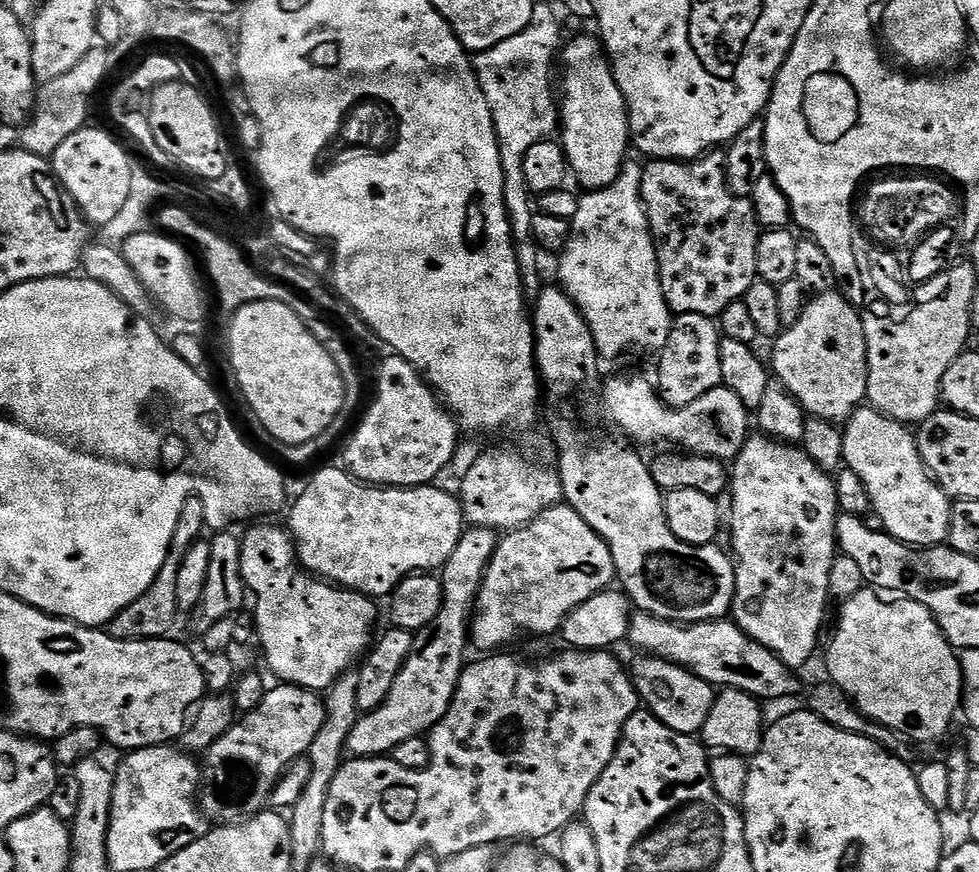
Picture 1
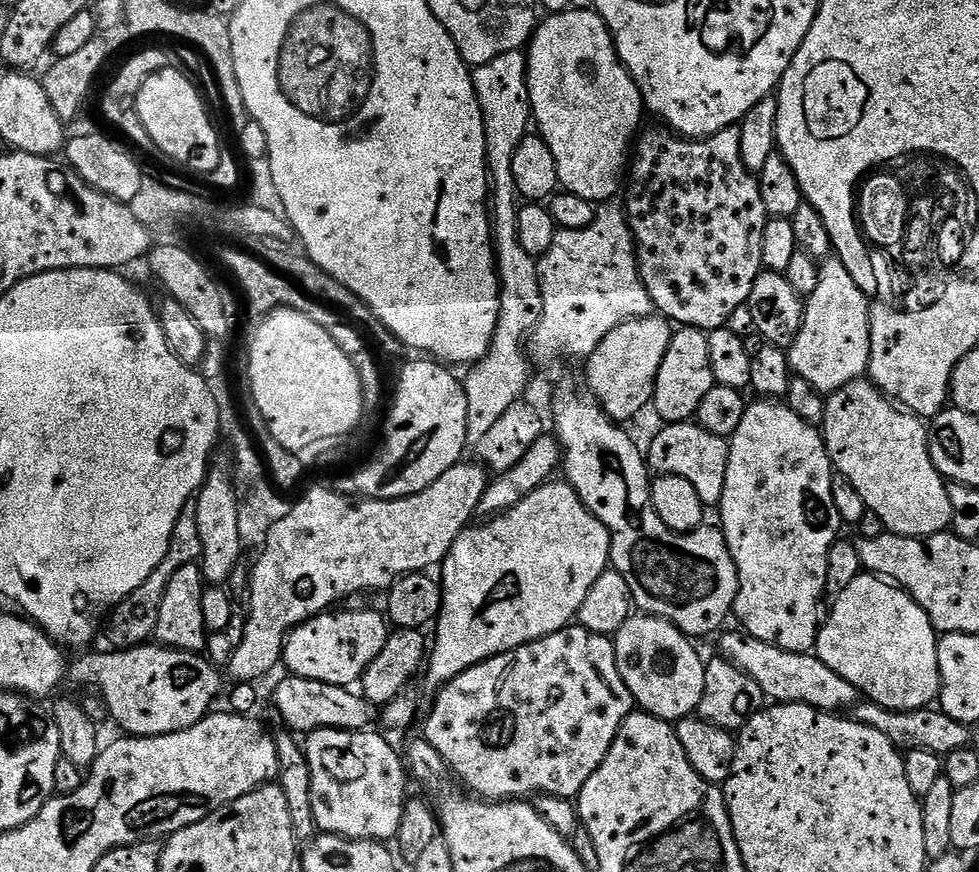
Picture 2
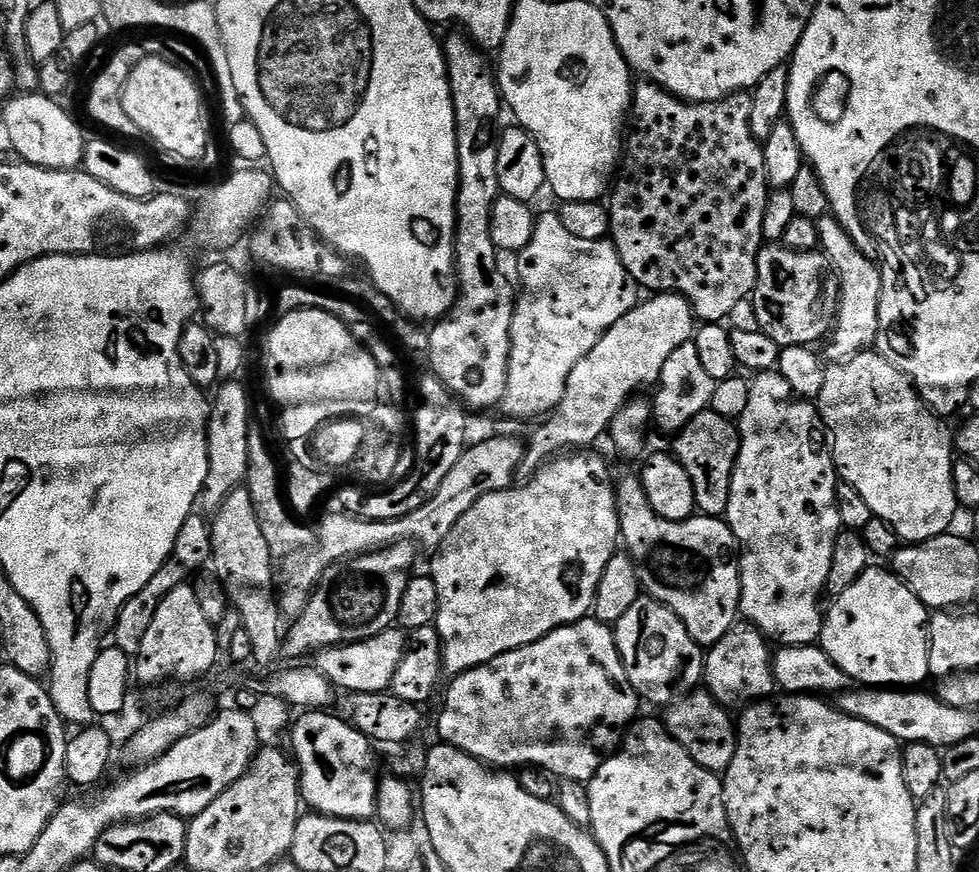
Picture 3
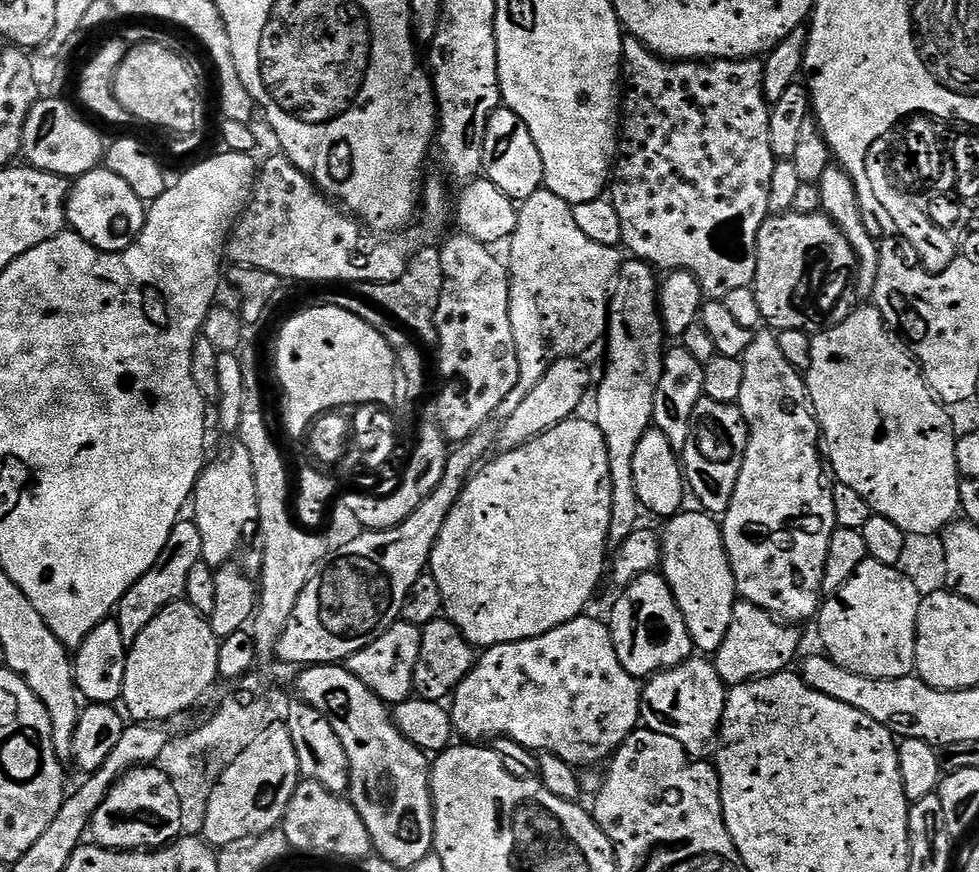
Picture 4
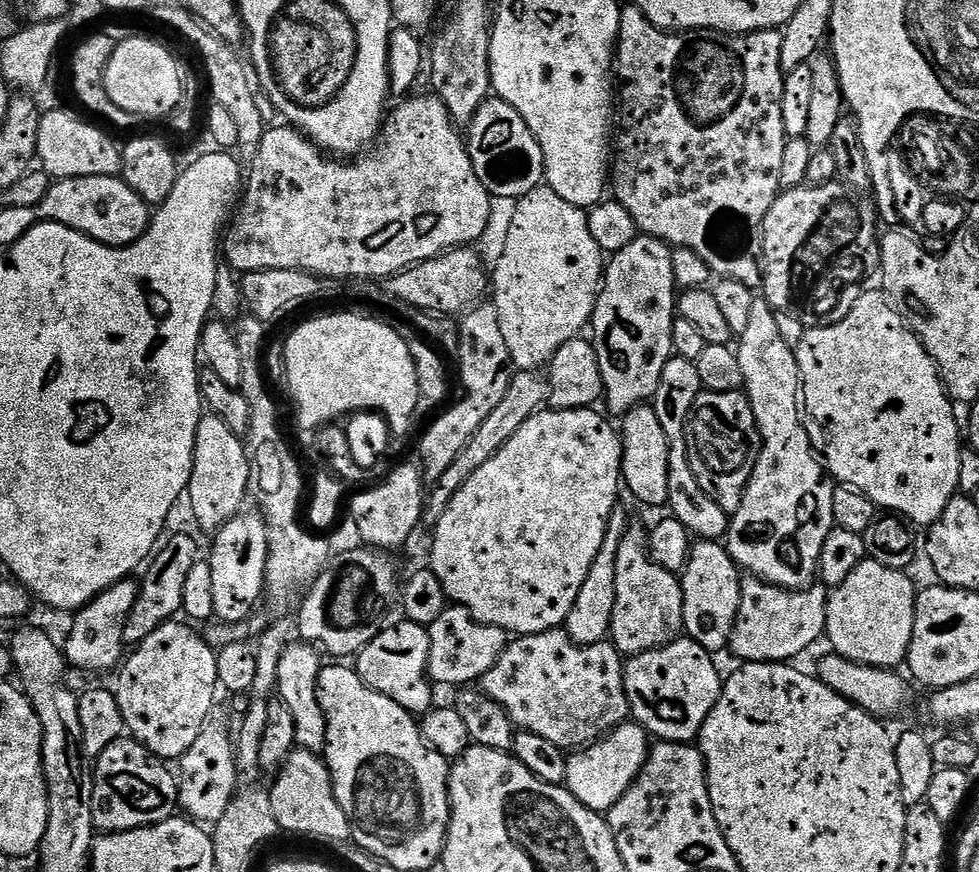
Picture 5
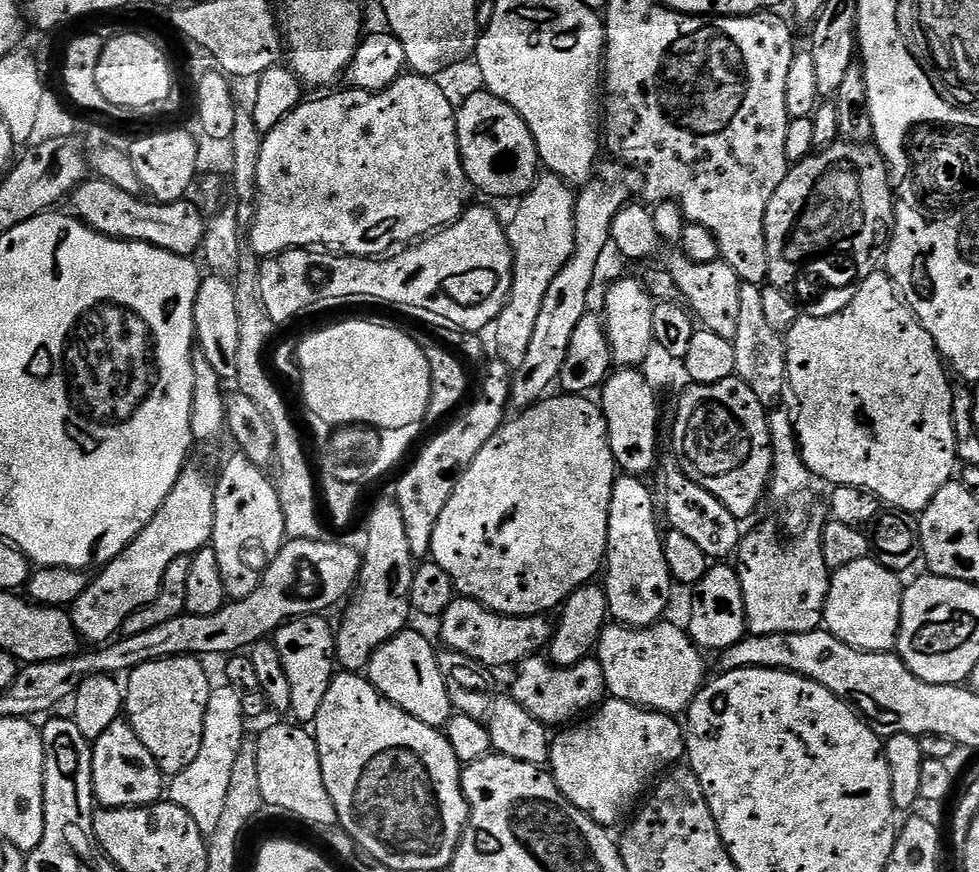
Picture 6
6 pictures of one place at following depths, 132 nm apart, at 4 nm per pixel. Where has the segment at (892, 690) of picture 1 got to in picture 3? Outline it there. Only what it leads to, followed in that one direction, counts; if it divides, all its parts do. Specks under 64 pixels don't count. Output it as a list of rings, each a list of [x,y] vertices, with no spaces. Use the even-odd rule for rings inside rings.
[[[869,566],[841,596],[831,601],[832,609],[826,612],[820,629],[819,647],[833,660],[850,678],[859,680],[862,684],[878,688],[895,688],[908,690],[920,686],[923,680],[929,679],[928,674],[928,622],[929,609],[913,594],[895,572],[887,567]]]

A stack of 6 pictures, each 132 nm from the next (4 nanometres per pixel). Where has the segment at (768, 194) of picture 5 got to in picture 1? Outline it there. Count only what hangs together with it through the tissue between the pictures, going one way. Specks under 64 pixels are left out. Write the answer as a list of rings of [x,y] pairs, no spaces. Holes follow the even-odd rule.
[[[712,150],[698,157],[697,160],[648,160],[643,165],[640,174],[640,197],[646,210],[648,225],[652,231],[652,240],[656,243],[656,257],[660,267],[662,294],[666,298],[668,309],[674,314],[702,314],[703,316],[718,318],[722,314],[722,310],[726,310],[726,306],[730,306],[730,302],[743,300],[746,290],[750,290],[750,286],[758,278],[756,274],[756,251],[758,250],[762,229],[756,223],[751,199],[735,196],[728,189],[728,179],[724,173],[724,157],[725,153],[723,151]]]

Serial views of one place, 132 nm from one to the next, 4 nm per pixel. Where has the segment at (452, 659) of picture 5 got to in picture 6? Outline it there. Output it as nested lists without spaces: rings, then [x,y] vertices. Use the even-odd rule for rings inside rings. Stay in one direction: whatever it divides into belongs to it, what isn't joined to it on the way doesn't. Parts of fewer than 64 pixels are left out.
[[[457,595],[450,606],[438,618],[440,624],[440,644],[450,650],[458,650],[458,654],[466,654],[474,658],[482,667],[495,670],[495,668],[508,668],[518,666],[523,660],[529,660],[530,657],[543,653],[552,640],[554,624],[547,615],[542,616],[507,616],[501,612],[491,612],[486,606],[482,606],[477,600],[472,600],[468,596]]]

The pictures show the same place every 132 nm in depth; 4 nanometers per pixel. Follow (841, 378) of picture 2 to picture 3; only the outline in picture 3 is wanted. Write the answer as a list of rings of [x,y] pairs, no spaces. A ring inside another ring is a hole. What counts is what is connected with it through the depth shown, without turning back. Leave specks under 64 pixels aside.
[[[827,214],[816,221],[816,229],[820,235],[819,247],[822,249],[827,263],[836,271],[840,279],[840,305],[836,308],[834,323],[830,329],[827,359],[839,362],[868,350],[876,343],[878,334],[878,306],[880,305],[880,269],[846,234],[846,230],[837,222],[836,217]]]

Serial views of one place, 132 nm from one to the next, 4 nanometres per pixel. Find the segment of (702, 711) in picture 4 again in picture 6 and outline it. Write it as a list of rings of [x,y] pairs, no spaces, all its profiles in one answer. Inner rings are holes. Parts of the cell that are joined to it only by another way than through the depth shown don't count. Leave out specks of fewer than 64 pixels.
[[[661,622],[648,628],[628,628],[625,624],[609,623],[596,643],[595,659],[600,661],[604,680],[608,683],[608,692],[617,700],[625,700],[646,708],[649,712],[669,714],[687,713],[693,698],[700,693],[706,683],[704,660],[701,649],[692,643],[692,637],[683,627]]]

